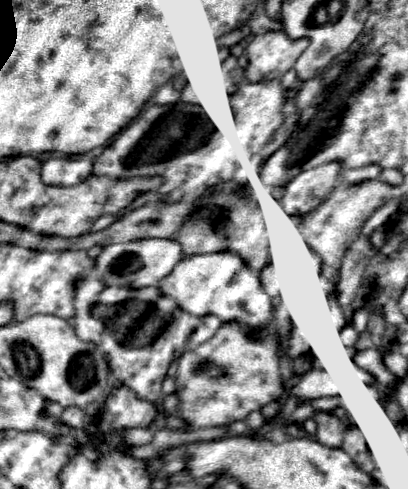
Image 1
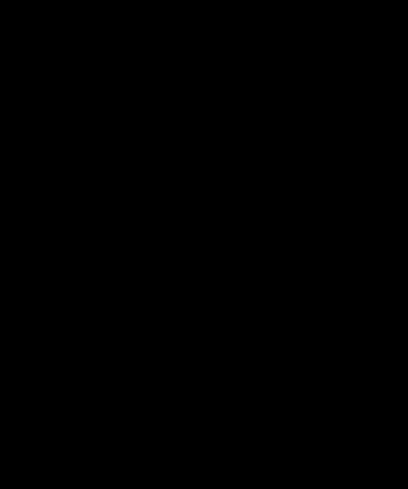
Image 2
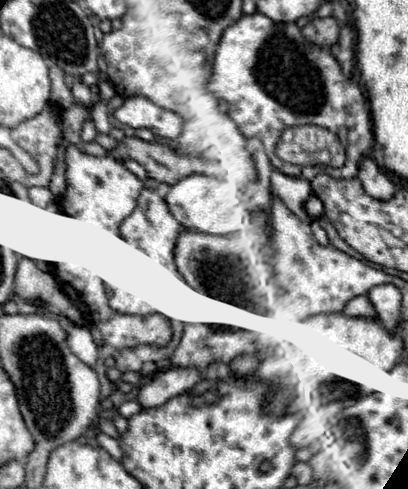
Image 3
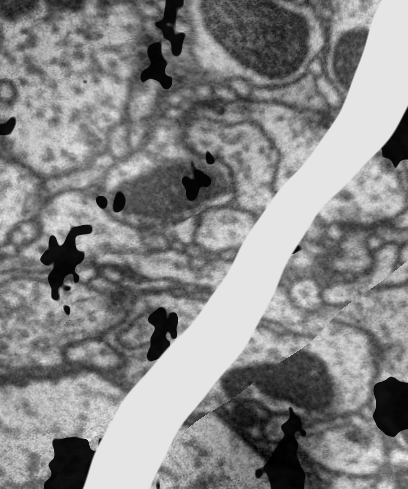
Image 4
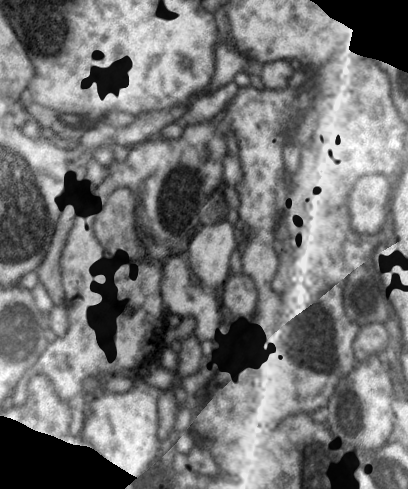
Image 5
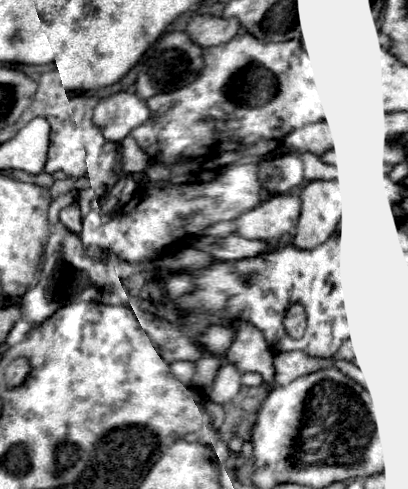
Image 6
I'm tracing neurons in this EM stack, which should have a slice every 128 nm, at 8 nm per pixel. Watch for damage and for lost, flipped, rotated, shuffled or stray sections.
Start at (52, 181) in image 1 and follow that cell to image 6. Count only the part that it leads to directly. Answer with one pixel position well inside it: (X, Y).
(116, 117)

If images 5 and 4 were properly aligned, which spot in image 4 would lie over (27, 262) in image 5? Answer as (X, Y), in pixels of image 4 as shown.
(309, 65)

